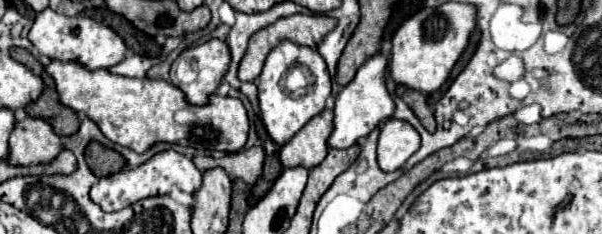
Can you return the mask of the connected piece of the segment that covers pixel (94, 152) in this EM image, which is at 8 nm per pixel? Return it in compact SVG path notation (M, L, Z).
M92 141L86 151L84 151L84 157L86 157L86 163L90 167L90 171L96 175L96 177L106 177L106 175L112 175L112 173L118 173L124 169L126 161L124 157L114 151L114 149L108 149L96 141Z

